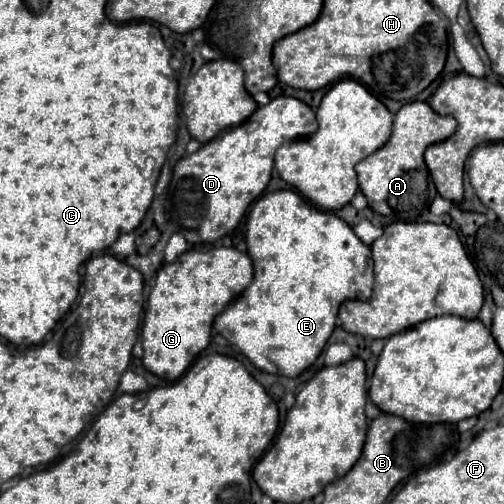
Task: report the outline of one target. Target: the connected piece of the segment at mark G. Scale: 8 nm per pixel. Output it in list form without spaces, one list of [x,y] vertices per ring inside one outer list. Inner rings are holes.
[[[215,246],[207,252],[193,249],[174,265],[164,265],[154,278],[140,331],[144,368],[166,383],[176,383],[196,357],[210,346],[216,315],[242,295],[252,279],[252,257],[234,247]]]

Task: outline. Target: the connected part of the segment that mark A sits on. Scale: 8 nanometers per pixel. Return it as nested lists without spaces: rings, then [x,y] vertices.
[[[424,101],[404,105],[394,115],[394,131],[388,143],[356,165],[358,183],[368,199],[368,205],[380,215],[392,217],[394,221],[406,221],[406,223],[430,221],[432,215],[428,207],[438,197],[438,193],[430,179],[430,171],[424,165],[424,151],[426,147],[454,135],[456,127],[458,127],[456,119],[452,119],[450,115],[448,117],[438,115]]]

